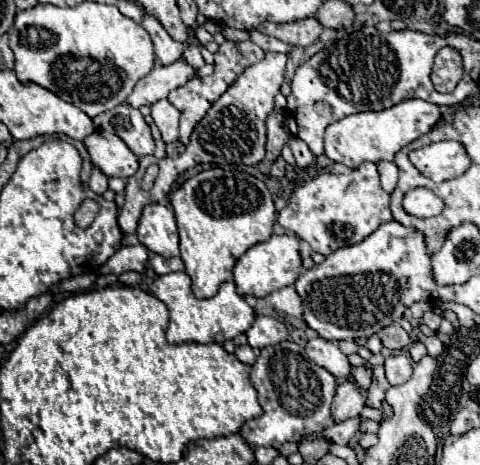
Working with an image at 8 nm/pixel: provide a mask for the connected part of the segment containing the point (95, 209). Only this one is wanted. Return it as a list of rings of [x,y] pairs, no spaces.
[[[91,199],[82,202],[78,210],[74,214],[75,224],[79,228],[87,228],[100,210],[99,205]]]

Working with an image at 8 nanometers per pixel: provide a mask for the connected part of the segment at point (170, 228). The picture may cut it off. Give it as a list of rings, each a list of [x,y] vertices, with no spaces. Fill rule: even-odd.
[[[148,204],[138,222],[138,240],[152,252],[172,258],[180,256],[174,210],[164,204]]]

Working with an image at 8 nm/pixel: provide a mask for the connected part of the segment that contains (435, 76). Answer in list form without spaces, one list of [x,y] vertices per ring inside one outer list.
[[[446,46],[436,54],[431,81],[438,92],[452,92],[463,75],[460,54]]]

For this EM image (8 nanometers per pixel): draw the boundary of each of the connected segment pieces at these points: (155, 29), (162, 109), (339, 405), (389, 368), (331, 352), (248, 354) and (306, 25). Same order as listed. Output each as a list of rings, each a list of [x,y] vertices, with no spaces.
[[[144,14],[142,20],[142,28],[150,34],[152,44],[154,44],[154,52],[156,52],[156,64],[172,64],[182,56],[184,44],[176,42],[168,36],[168,32],[164,30],[164,26],[150,14]]]
[[[158,100],[150,106],[150,114],[154,118],[154,124],[160,128],[162,132],[162,140],[168,142],[176,142],[178,140],[178,120],[180,120],[180,112],[168,102],[168,100]]]
[[[344,382],[338,386],[334,402],[332,402],[332,416],[334,422],[344,422],[348,418],[356,418],[366,404],[364,394],[352,382]]]
[[[404,354],[390,356],[390,358],[386,358],[384,368],[386,368],[386,380],[388,380],[388,384],[390,386],[400,386],[412,374],[412,360],[408,356],[404,356]]]
[[[320,336],[310,338],[306,344],[306,354],[312,362],[326,368],[332,376],[336,376],[336,378],[348,378],[350,376],[352,366],[348,362],[346,354],[342,354],[334,342],[324,340]]]
[[[248,344],[238,346],[238,348],[236,348],[236,352],[234,352],[234,356],[236,356],[242,364],[248,364],[248,366],[252,366],[252,364],[254,364],[254,360],[256,360],[256,354],[254,354],[254,350],[252,350]]]
[[[304,18],[304,20],[296,20],[296,22],[288,22],[288,24],[268,24],[266,22],[266,24],[258,26],[258,30],[262,34],[274,36],[290,46],[306,48],[320,36],[320,32],[324,28],[316,18]]]

